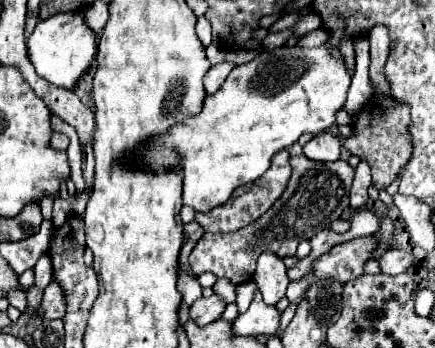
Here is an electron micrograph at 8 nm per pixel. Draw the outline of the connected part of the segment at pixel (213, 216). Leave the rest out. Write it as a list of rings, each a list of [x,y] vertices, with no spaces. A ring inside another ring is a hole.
[[[281,150],[281,152],[277,152],[273,156],[271,166],[265,172],[265,176],[261,176],[259,180],[255,180],[255,184],[251,186],[249,192],[245,192],[245,194],[241,194],[237,198],[231,198],[225,204],[215,206],[209,212],[195,212],[195,220],[203,226],[205,232],[211,232],[211,234],[215,234],[215,232],[237,232],[239,228],[255,222],[259,216],[263,216],[275,204],[275,200],[285,192],[287,182],[289,182],[289,176],[291,176],[289,154],[287,154],[287,150]]]

